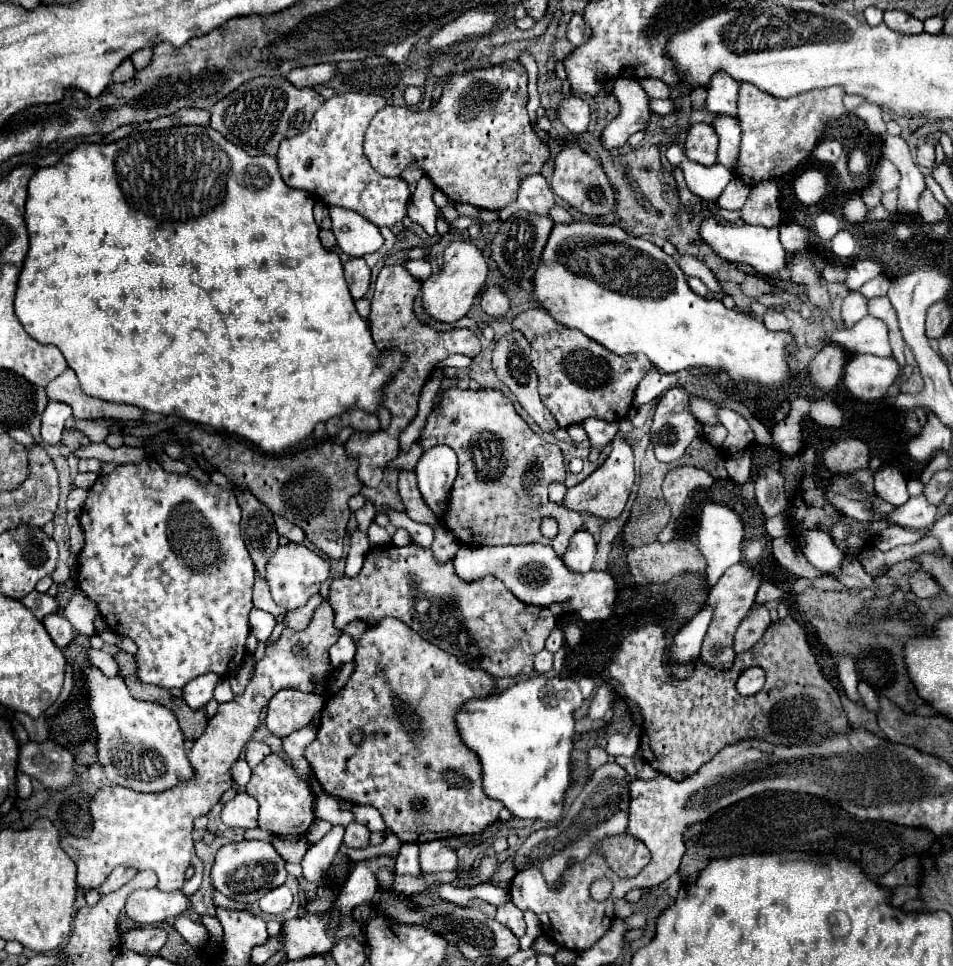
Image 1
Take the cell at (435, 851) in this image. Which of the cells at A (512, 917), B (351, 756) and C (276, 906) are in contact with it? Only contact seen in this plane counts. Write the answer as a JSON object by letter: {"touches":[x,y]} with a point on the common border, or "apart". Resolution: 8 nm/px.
{"A":"apart","B":{"touches":[430,840]},"C":"apart"}

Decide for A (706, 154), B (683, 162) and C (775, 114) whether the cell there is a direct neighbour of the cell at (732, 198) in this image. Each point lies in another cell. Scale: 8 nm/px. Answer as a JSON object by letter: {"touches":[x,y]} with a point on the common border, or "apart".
{"A":"apart","B":{"touches":[724,188]},"C":{"touches":[741,181]}}

